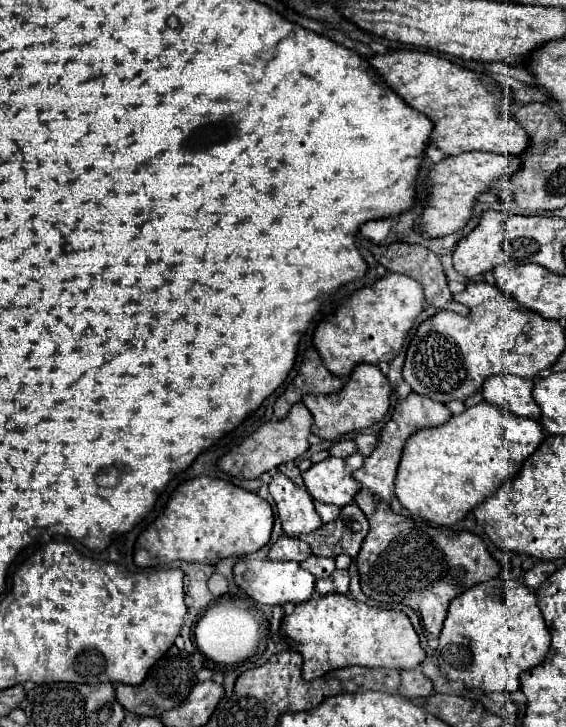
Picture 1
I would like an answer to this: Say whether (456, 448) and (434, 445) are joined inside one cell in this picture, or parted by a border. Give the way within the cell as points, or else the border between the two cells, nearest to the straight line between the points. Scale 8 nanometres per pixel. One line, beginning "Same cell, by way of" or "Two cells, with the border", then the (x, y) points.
Same cell, by way of (450, 446)

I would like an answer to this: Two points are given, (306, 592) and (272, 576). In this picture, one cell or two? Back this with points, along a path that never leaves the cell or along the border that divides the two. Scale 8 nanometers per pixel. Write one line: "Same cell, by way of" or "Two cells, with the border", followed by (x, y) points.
Same cell, by way of (287, 585)

